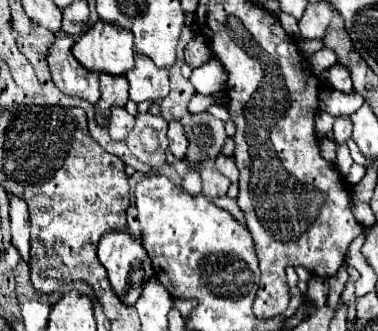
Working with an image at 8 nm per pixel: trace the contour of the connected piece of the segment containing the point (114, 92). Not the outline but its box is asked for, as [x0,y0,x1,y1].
[94,74,128,124]

